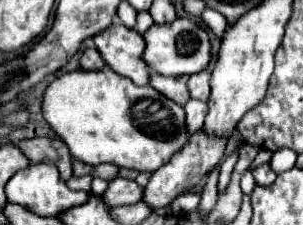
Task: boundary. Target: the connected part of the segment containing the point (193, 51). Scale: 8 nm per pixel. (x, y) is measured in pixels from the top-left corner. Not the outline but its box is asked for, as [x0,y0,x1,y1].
[143,19,211,75]

